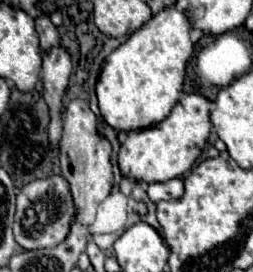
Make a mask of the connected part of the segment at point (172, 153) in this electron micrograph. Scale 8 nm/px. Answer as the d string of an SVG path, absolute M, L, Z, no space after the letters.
M185 94L173 106L171 114L159 122L157 126L129 132L127 140L121 144L117 154L117 164L123 176L135 182L155 184L155 182L169 182L173 178L181 178L193 162L203 152L211 122L209 122L209 106L211 102L199 94Z

